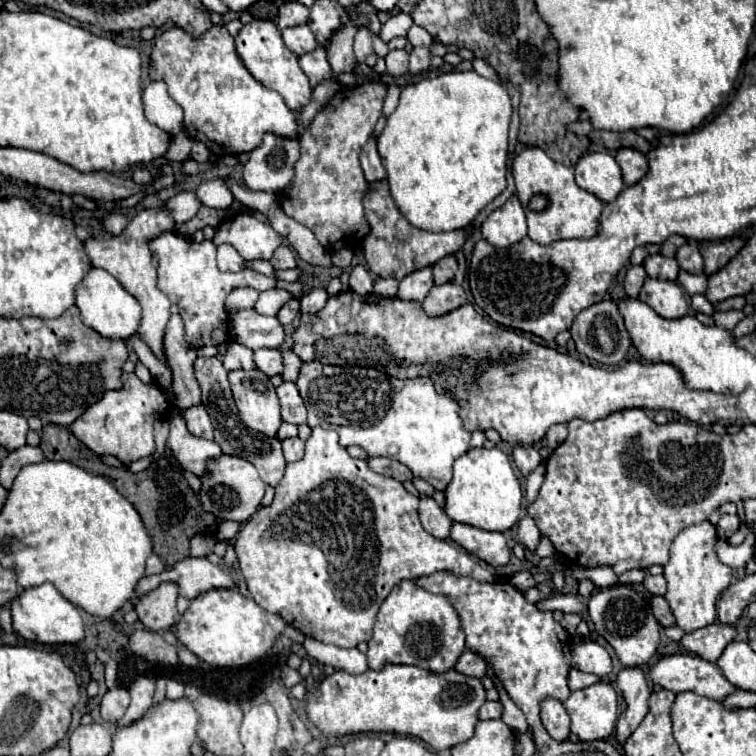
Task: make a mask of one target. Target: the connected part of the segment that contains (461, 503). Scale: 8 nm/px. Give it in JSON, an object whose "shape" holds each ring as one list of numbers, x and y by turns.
{"shape":[[469,449,453,463,453,481,445,489,445,513,459,523,467,523,485,531,507,531,519,521,521,485,515,477,509,457,493,449]]}

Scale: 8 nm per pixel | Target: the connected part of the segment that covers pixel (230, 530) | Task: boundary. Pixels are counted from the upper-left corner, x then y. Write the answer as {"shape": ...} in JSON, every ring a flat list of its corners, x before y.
{"shape":[[221,521,219,523,219,533,217,533,217,539,221,541,233,541,235,535,239,531,239,523,233,523,233,521]]}

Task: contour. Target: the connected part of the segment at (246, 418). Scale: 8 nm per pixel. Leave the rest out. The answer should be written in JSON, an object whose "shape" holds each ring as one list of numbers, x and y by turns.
{"shape":[[239,369,229,373,229,383,241,421,253,431,275,437,281,425,281,413,277,393,269,377,257,369]]}

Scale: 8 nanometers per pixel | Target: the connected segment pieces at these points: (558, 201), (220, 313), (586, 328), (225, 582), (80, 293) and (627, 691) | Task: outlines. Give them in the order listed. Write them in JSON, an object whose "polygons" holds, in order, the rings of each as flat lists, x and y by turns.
{"polygons":[[[527,147,513,161,513,177,533,241,549,245,559,239,591,239,597,233,603,201,575,183,573,167,549,159,539,147]],[[173,231,161,233,151,241,151,253,155,257,155,269,159,275,159,289,179,305,179,315,185,321,185,337,193,347,213,345,219,347,229,341,229,325,225,311,225,297,237,287,253,287,265,291,275,287,277,279,257,273,253,269,243,269,239,273,219,271,215,265,215,245,211,241,195,243,187,235]],[[601,301,601,303,595,303,595,305,583,309,575,317,569,331,571,331,571,339,575,341,577,353,581,353,587,359,593,359,597,363,603,363,603,365,619,365,631,347,629,333,623,325,623,317,619,317,619,309,611,301]],[[187,557,179,563,175,563,173,567,165,569,159,575,143,577,137,583,133,599,137,601,139,597,143,597,143,593,149,593,151,589,155,589,155,585,159,585,159,581,179,581,181,595,187,597,187,599,195,599,201,593,207,593,211,589,231,589,231,587,235,587,233,579,231,579,231,573,225,567,213,565,205,557,201,557,201,559]],[[91,267,89,273,79,281,79,285,75,287,75,305,81,311,81,321,87,327,93,327,95,331,103,333,103,337,127,339,129,335,137,333,137,327,139,327,139,303,105,269]],[[641,667,621,669,617,675,617,685,627,701,627,711,617,721,617,739,623,743,647,715,649,711,647,701,651,695,651,687]]]}

